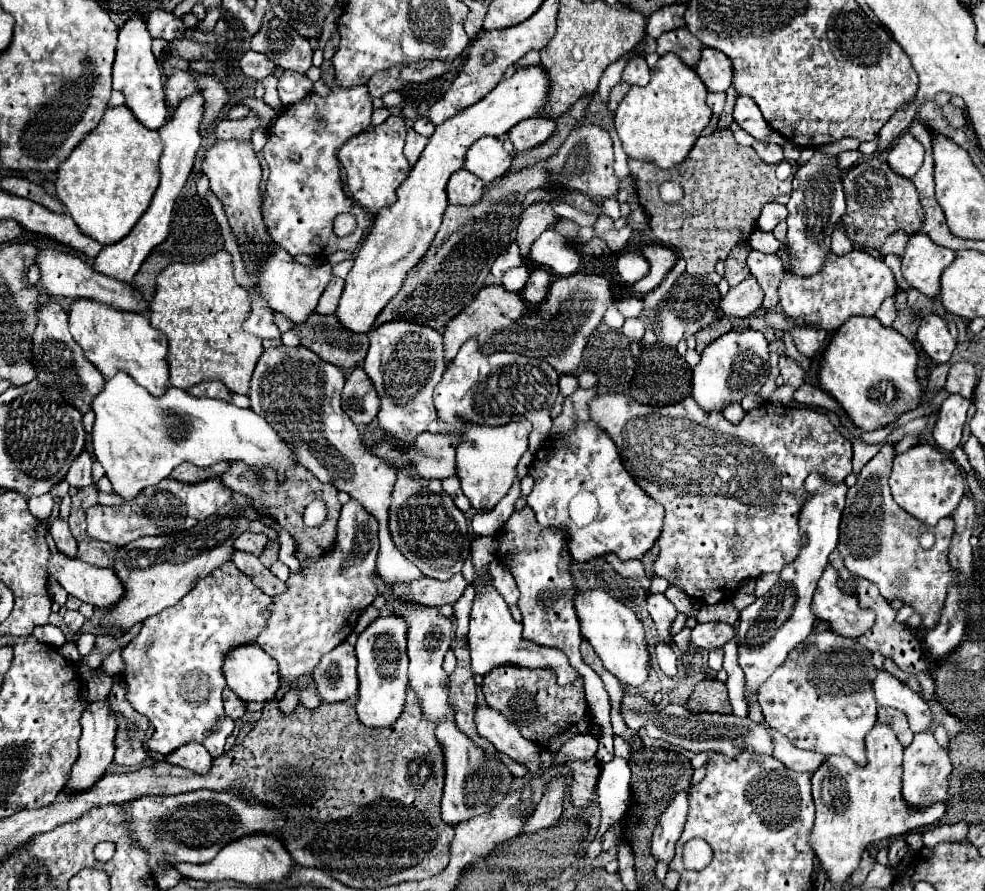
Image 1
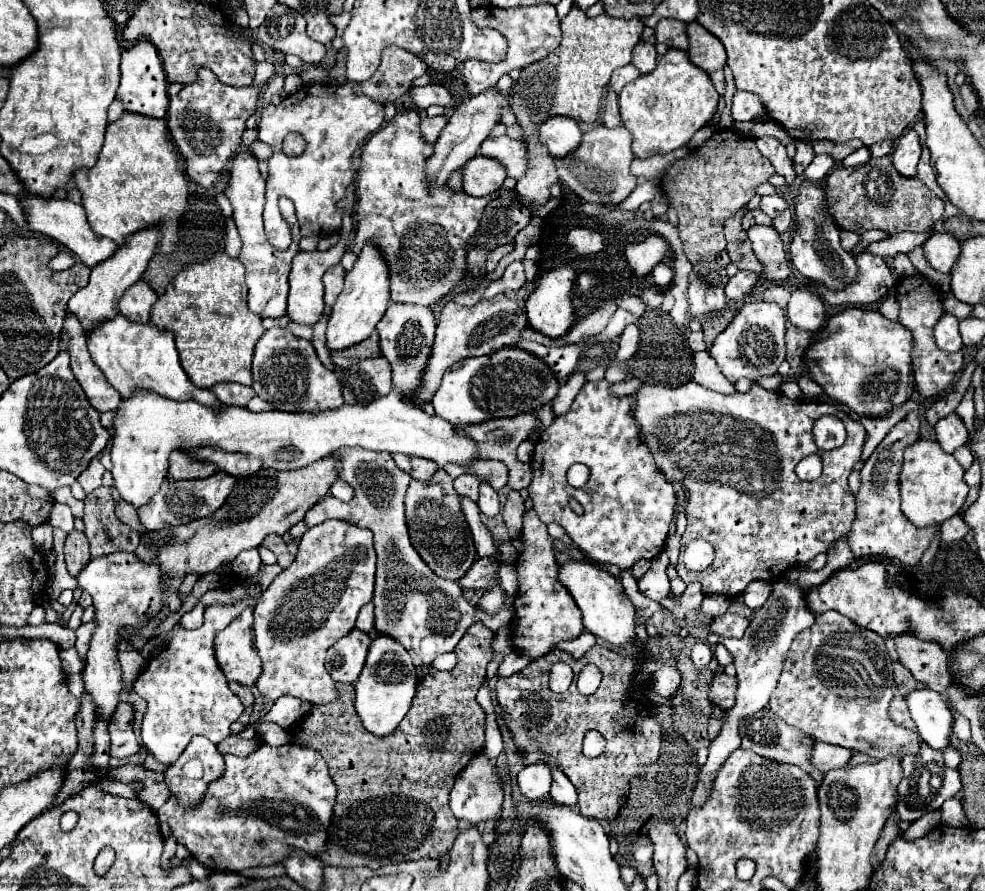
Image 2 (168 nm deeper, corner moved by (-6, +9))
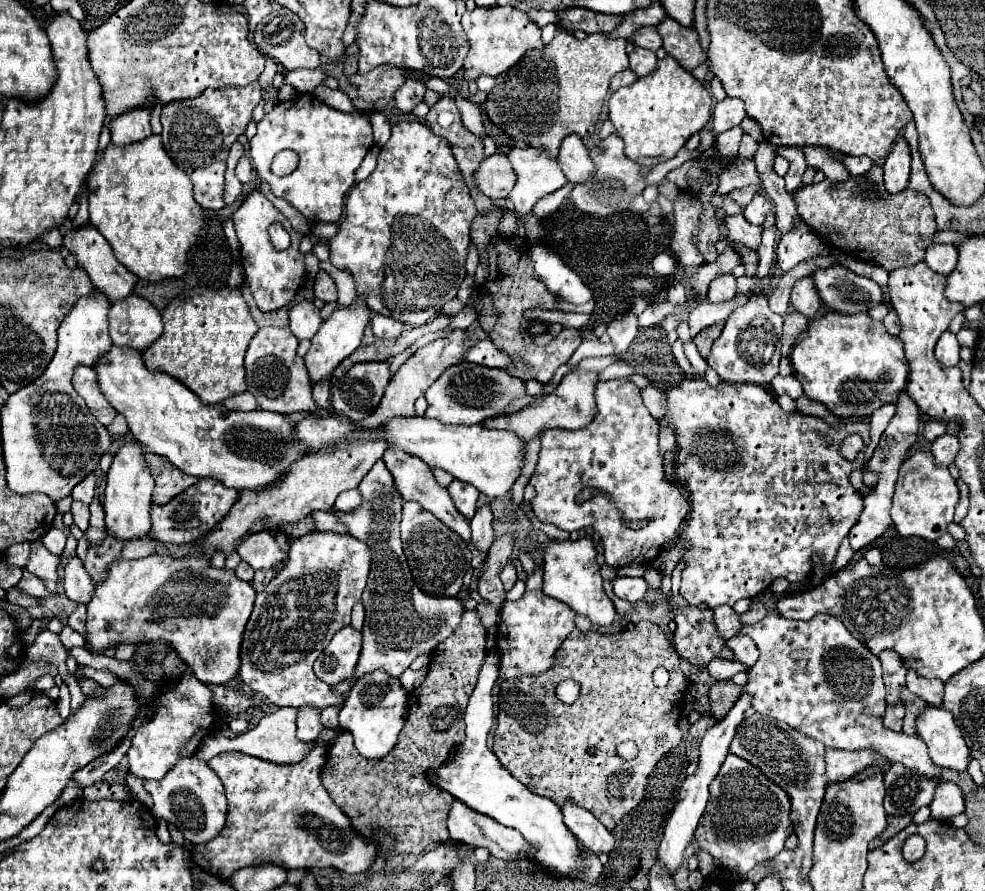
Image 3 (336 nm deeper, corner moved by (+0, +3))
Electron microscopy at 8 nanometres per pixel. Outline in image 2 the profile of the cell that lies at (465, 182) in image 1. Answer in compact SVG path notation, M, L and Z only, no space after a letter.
M477 155L463 167L463 191L473 197L485 197L497 191L507 177L507 171L495 159Z

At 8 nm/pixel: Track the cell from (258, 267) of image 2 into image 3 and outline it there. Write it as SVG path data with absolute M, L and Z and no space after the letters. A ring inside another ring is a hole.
M255 191L251 193L241 207L233 213L233 225L241 243L241 263L243 263L243 271L245 271L245 283L251 287L251 293L255 297L257 307L263 313L269 311L277 311L281 307L285 307L295 293L301 289L303 281L305 281L305 255L299 251L299 241L301 241L301 233L297 233L291 223L287 221L287 217L273 207L273 203L261 193ZM271 223L281 223L287 233L291 235L291 245L285 251L277 251L269 239L269 225Z

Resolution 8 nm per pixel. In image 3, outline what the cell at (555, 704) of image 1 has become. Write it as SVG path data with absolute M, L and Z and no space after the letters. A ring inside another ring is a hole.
M637 621L633 631L625 629L619 633L601 633L601 631L579 631L573 629L567 635L565 645L555 655L553 669L535 677L519 677L503 681L499 693L499 725L495 729L493 753L501 765L533 793L553 799L559 807L565 801L571 801L589 813L593 813L609 831L615 823L627 815L643 799L647 779L663 755L673 751L681 741L681 731L677 721L681 717L689 681L679 667L679 655L675 653L665 631L651 621ZM665 667L669 671L669 683L665 687L655 687L653 671ZM563 679L575 679L581 685L581 695L573 705L565 705L557 699L555 687ZM623 741L635 741L639 753L635 759L625 761L617 755L617 745ZM595 745L597 753L589 755L587 747ZM627 771L633 771L633 777L623 781Z

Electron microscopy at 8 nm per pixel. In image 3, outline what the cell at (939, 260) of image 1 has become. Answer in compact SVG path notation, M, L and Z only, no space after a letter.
M931 243L927 247L925 263L941 275L949 275L957 265L957 247L951 243Z

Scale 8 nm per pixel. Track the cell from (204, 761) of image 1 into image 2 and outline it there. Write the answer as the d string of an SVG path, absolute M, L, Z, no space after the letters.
M195 737L191 739L191 743L185 747L185 751L179 755L177 763L173 763L167 771L165 771L165 783L169 785L171 793L183 803L183 805L197 805L203 795L205 789L211 781L219 779L223 775L223 755L217 751L217 745L211 743L205 737Z

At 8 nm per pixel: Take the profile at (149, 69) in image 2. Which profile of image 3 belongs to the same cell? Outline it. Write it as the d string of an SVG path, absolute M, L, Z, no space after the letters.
M135 109L117 117L109 125L111 143L115 143L117 147L127 147L131 143L147 139L151 135L149 117L151 117L151 109Z

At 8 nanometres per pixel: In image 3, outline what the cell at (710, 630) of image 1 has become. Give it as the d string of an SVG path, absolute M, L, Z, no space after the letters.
M769 613L761 623L745 625L741 633L755 639L761 651L745 685L757 713L785 721L789 727L823 741L825 747L851 751L871 747L891 763L899 761L927 779L941 779L941 767L931 761L919 735L909 737L883 727L885 685L881 661L839 619L817 613L809 621L793 621Z

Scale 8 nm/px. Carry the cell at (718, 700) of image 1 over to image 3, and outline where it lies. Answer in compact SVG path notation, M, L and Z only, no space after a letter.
M717 681L709 691L711 715L721 721L735 705L735 701L741 697L741 693L743 693L743 687L735 685L733 681Z

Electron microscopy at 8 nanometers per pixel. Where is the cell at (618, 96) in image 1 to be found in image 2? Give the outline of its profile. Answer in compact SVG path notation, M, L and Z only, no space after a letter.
M625 65L625 67L619 67L619 69L615 69L613 71L613 75L611 75L611 87L613 87L613 91L615 93L619 93L625 85L629 85L629 83L633 83L637 77L639 77L641 73L639 73L639 69L635 69L633 65Z

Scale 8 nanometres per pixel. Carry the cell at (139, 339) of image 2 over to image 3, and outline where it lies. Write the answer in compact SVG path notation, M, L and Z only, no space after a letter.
M111 347L111 351L99 359L95 365L99 373L99 387L107 401L117 409L117 413L125 415L133 437L147 447L147 451L167 457L177 469L189 473L193 477L211 477L221 481L227 487L243 489L267 489L275 477L283 477L293 461L307 455L307 445L299 445L295 441L293 429L295 425L279 413L255 409L249 413L231 411L225 405L203 405L201 399L189 391L181 381L173 379L167 373L149 371L143 363L143 357L137 349L131 347Z

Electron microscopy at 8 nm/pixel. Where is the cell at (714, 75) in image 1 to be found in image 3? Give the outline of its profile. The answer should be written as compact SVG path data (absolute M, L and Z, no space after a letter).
M665 17L657 25L657 33L663 39L663 49L671 57L675 57L679 61L679 65L685 67L687 71L707 59L705 51L699 45L699 35L695 29L685 29L671 17Z

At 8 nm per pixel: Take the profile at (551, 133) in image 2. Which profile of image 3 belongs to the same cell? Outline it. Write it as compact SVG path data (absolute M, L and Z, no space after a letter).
M567 135L563 139L561 151L559 151L559 163L565 177L571 183L589 181L595 175L595 163L591 161L587 147L577 135Z

